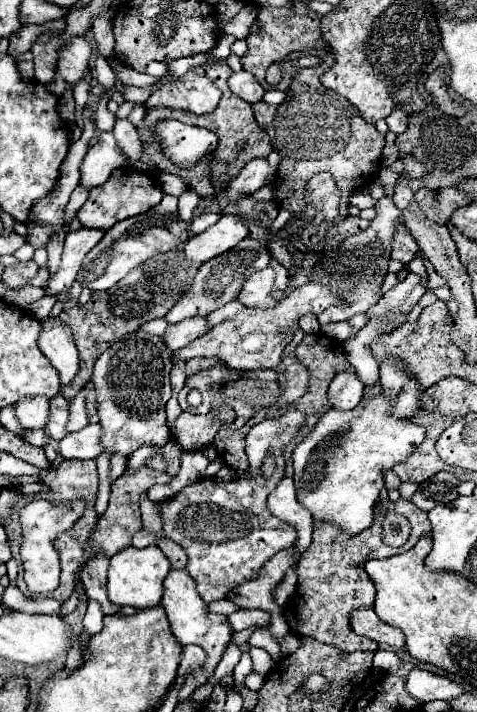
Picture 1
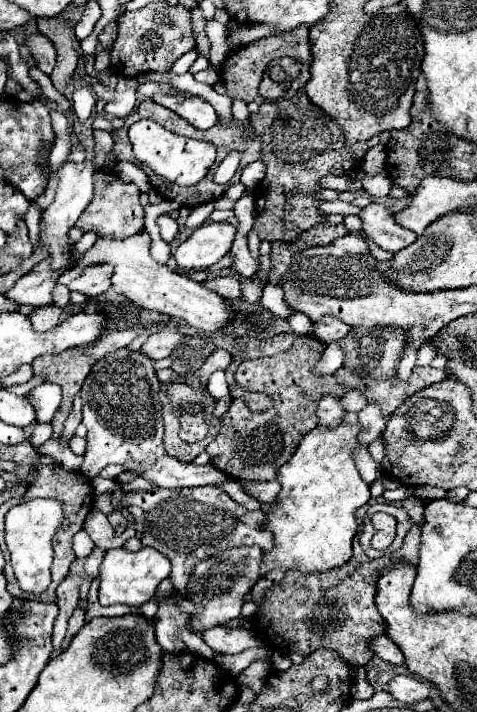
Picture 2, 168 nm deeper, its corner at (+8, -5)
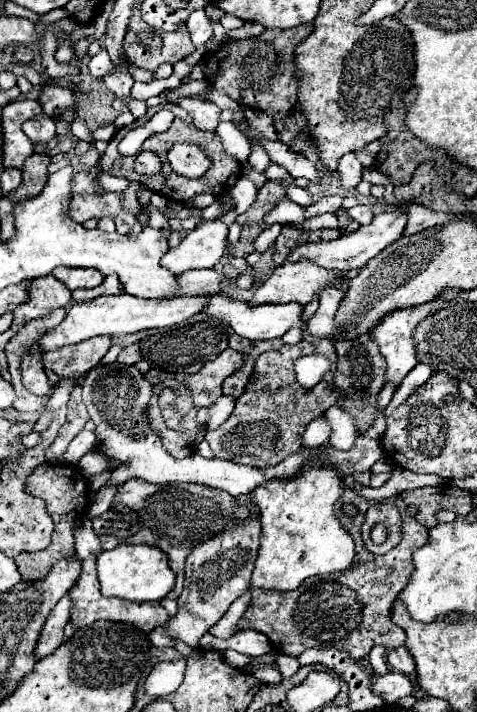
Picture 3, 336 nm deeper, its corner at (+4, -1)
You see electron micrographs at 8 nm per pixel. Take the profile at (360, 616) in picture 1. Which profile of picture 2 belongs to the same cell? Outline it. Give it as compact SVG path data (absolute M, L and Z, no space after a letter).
M377 635L369 641L371 651L381 657L383 661L391 663L391 665L403 665L403 653L401 649L387 637L387 635Z

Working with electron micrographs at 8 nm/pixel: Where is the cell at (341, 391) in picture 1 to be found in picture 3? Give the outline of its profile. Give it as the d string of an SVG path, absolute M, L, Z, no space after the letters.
M325 417L313 419L313 423L309 423L309 427L305 427L301 445L303 447L323 447L329 441L329 433L331 433L331 427L327 425Z

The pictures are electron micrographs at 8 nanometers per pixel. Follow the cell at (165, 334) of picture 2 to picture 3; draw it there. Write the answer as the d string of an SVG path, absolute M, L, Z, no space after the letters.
M133 343L133 345L125 347L119 353L119 357L117 357L119 365L135 365L137 361L141 361L141 347L139 347L139 343Z

